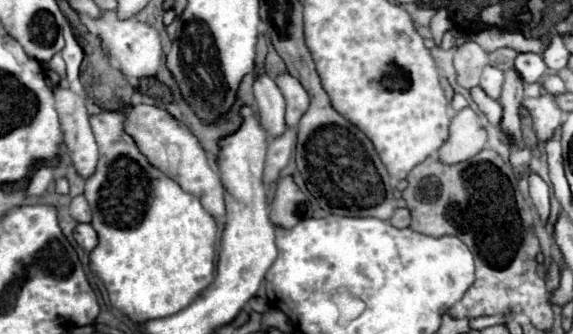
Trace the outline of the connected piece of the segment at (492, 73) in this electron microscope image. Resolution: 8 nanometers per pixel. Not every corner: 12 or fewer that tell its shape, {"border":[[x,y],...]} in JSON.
{"border":[[486,67],[480,87],[488,97],[498,99],[504,73],[496,67]]}

